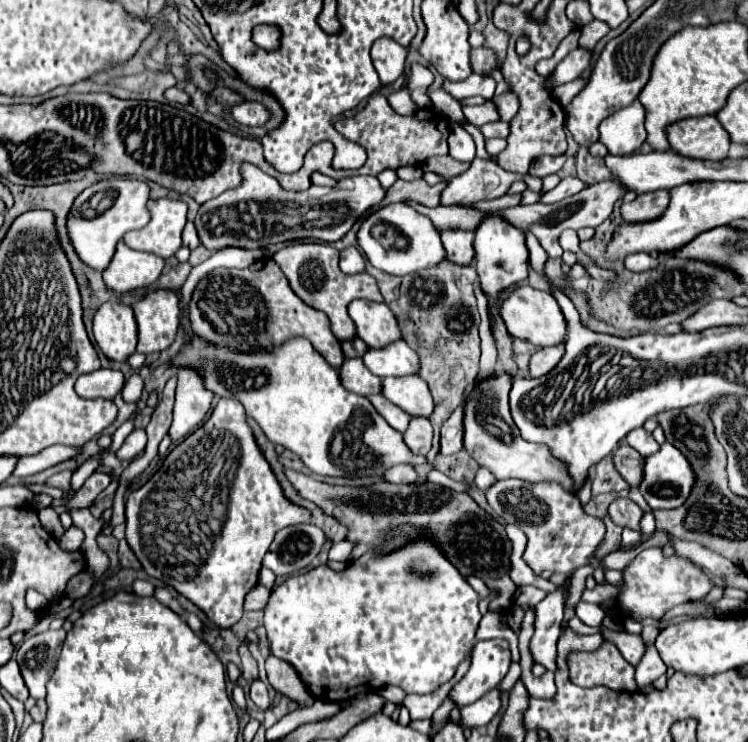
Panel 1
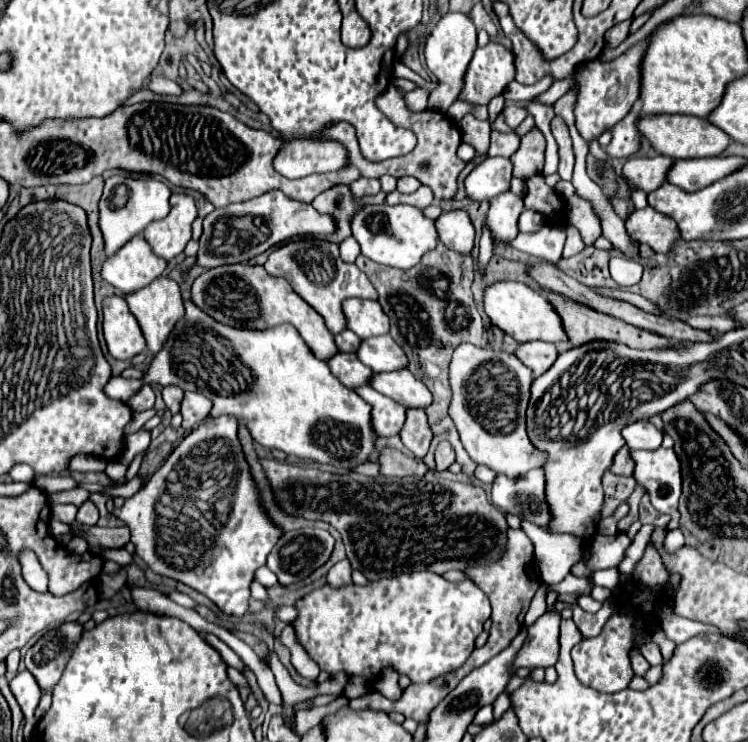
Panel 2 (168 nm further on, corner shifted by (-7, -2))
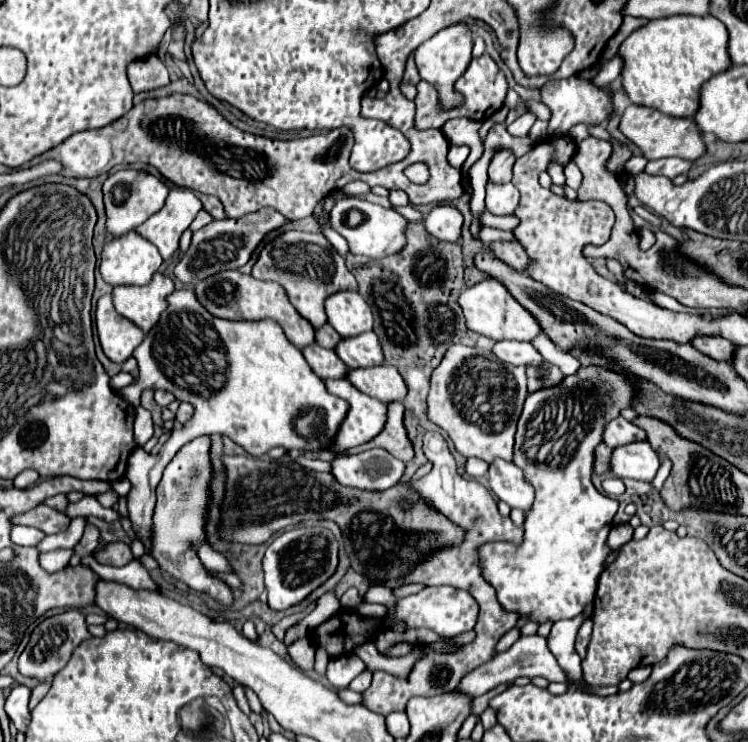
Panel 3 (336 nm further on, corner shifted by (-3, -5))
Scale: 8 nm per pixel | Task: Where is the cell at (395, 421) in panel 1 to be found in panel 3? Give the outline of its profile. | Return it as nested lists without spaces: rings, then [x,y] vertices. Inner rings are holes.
[[[326,379],[324,383],[330,393],[350,403],[350,411],[332,445],[334,453],[364,445],[384,429],[388,421],[388,405],[364,395],[346,379]]]

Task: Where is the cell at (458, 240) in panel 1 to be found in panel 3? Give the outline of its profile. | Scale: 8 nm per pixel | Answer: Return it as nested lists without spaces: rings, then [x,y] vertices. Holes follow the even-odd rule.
[[[436,205],[424,225],[440,241],[460,241],[462,237],[462,213],[452,205]]]

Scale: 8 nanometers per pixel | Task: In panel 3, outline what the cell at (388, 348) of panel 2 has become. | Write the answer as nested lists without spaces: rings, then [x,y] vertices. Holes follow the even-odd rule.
[[[362,333],[358,337],[348,337],[342,339],[340,345],[336,347],[338,357],[350,367],[376,367],[384,363],[384,351],[380,345],[380,339],[376,333]]]

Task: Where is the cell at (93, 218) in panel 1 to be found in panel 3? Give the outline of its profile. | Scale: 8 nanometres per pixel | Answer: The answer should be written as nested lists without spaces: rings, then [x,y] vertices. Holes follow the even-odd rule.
[[[116,171],[112,173],[104,183],[104,205],[106,205],[106,231],[112,237],[122,237],[130,229],[136,229],[140,223],[144,223],[150,215],[162,209],[166,197],[168,197],[168,185],[160,181],[158,177],[144,173],[144,171]]]

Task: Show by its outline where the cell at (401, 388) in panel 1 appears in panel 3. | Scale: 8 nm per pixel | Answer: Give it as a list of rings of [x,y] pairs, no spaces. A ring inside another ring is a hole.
[[[380,365],[372,369],[352,369],[346,375],[346,379],[354,383],[356,389],[382,403],[404,401],[408,391],[402,375],[392,365]]]

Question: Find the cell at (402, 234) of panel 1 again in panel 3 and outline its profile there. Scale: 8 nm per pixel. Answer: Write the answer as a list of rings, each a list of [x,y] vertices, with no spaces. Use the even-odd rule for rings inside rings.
[[[344,199],[338,201],[334,205],[334,209],[330,211],[330,227],[334,231],[338,231],[342,237],[348,239],[350,245],[350,253],[354,255],[364,255],[370,259],[380,259],[380,257],[390,257],[392,253],[400,253],[400,249],[404,249],[404,245],[408,243],[406,239],[406,229],[408,229],[408,219],[404,219],[398,211],[394,209],[384,209],[380,205],[362,201],[362,199]],[[350,211],[358,211],[358,221],[348,225],[348,217]]]

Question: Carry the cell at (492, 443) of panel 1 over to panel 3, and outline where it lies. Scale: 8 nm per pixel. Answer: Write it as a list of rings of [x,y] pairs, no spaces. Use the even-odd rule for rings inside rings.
[[[452,345],[442,363],[432,371],[432,387],[428,395],[428,419],[442,427],[450,439],[454,441],[454,447],[464,457],[478,457],[486,463],[492,463],[494,459],[512,461],[514,457],[514,435],[516,435],[516,423],[522,413],[522,405],[528,397],[528,377],[524,367],[504,365],[492,351],[484,351],[480,347],[466,347],[466,345]]]

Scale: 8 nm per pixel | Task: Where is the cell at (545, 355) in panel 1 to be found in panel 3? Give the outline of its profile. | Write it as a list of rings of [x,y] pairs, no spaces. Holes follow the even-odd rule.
[[[498,341],[494,345],[498,359],[510,365],[542,365],[544,357],[534,349],[534,345],[524,341]]]

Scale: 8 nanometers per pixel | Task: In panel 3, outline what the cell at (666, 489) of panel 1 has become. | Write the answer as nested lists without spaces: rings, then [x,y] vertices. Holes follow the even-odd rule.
[[[644,441],[616,447],[612,453],[612,473],[620,479],[652,481],[660,467],[658,453]]]

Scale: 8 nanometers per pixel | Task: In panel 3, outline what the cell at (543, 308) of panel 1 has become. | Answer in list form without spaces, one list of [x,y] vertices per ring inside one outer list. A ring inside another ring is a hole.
[[[492,277],[476,283],[470,289],[464,289],[458,301],[466,315],[466,327],[484,337],[490,337],[494,341],[500,341],[500,339],[532,341],[536,335],[542,333],[542,327],[540,327],[540,323],[536,323],[536,317],[532,317],[532,313],[528,313],[528,309],[524,309],[508,293],[508,289],[504,289],[504,285]]]

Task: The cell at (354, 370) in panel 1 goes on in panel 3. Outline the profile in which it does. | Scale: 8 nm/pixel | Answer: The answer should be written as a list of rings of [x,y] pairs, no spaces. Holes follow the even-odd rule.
[[[310,345],[302,353],[304,353],[308,365],[312,367],[312,371],[320,379],[344,379],[350,371],[348,365],[344,365],[344,361],[340,361],[340,357],[336,357],[336,353],[332,349],[324,349],[320,345]]]

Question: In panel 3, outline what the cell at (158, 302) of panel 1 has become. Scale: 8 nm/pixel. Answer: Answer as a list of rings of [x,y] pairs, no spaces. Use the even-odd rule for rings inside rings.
[[[156,273],[152,281],[144,287],[134,287],[134,285],[114,287],[112,297],[116,311],[122,317],[130,319],[144,333],[148,333],[156,325],[164,309],[168,307],[166,297],[172,291],[174,291],[172,279],[162,273]]]

